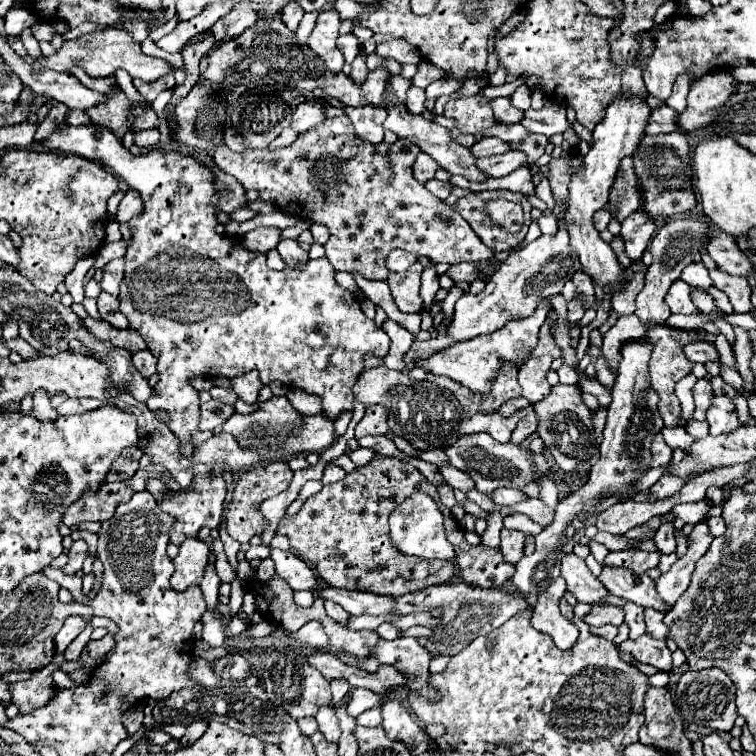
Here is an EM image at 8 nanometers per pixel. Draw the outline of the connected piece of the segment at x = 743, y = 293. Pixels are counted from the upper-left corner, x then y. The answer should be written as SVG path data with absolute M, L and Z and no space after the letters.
M714 268L710 272L710 278L714 280L714 286L718 290L722 290L730 298L730 304L734 306L734 312L748 314L752 310L752 304L750 304L750 286L748 286L746 278L730 276L730 274L726 274L724 270L718 270L718 268Z

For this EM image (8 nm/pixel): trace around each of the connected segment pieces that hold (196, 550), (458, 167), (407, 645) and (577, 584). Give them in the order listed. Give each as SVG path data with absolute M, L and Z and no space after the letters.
M190 538L180 546L180 554L174 558L174 576L170 580L171 587L183 592L190 586L198 586L202 582L206 564L208 564L210 546L198 538Z
M390 92L386 94L386 110L388 110L388 120L384 120L384 128L386 128L386 130L392 130L398 138L406 138L406 140L410 140L412 144L416 144L422 152L430 154L430 156L432 156L444 170L448 170L450 174L462 174L462 176L466 176L466 178L472 180L472 182L484 182L484 180L486 180L486 176L484 176L482 172L478 172L478 168L476 168L476 158L472 156L472 152L470 152L468 148L462 148L460 144L456 144L456 142L450 138L450 134L448 134L446 128L438 126L438 124L432 122L432 120L426 120L424 116L414 116L414 114L410 114L408 108L406 108L406 104L398 102L398 100L394 98L394 94L390 94Z
M396 638L392 642L380 640L374 648L374 658L382 664L392 664L410 678L410 690L436 700L438 692L428 684L430 654L416 642L416 638Z
M568 554L562 560L562 576L566 580L568 592L572 592L578 602L586 602L586 604L604 604L606 602L608 590L590 574L590 570L586 568L582 558Z

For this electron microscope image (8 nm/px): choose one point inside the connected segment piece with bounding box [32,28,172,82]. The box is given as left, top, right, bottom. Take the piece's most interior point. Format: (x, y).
(100, 54)

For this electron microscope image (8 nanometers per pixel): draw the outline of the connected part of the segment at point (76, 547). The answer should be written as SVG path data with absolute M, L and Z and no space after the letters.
M84 540L74 542L72 548L70 548L70 552L68 552L68 556L70 556L70 560L68 560L68 564L62 568L62 572L66 572L66 574L76 574L76 572L82 568L84 558L88 556L88 544L86 544Z

